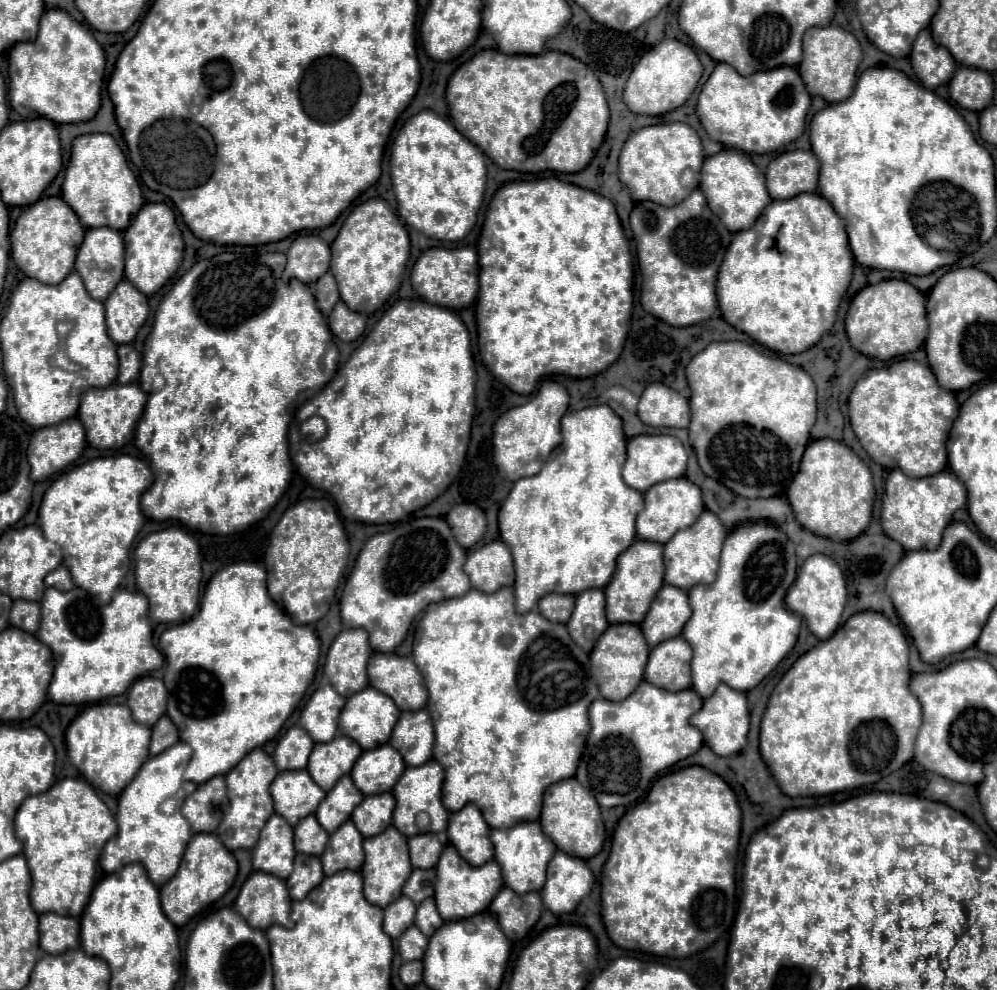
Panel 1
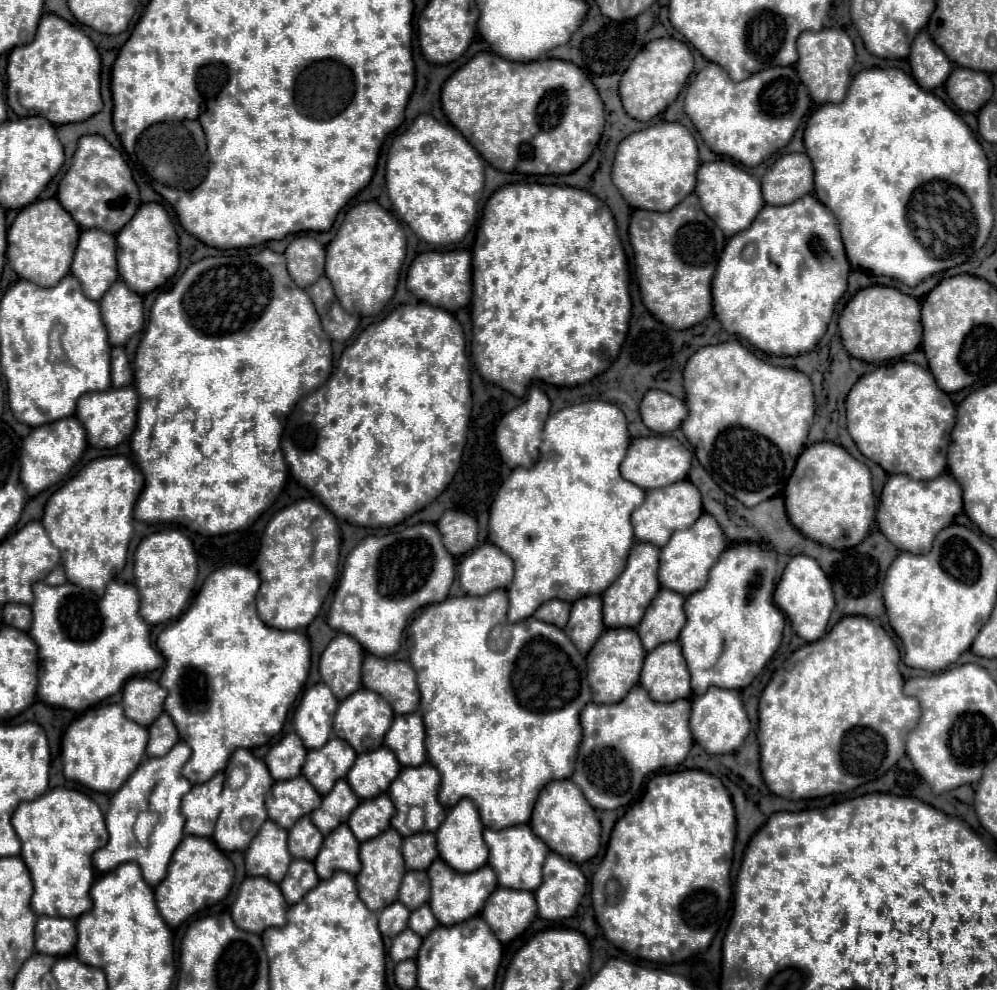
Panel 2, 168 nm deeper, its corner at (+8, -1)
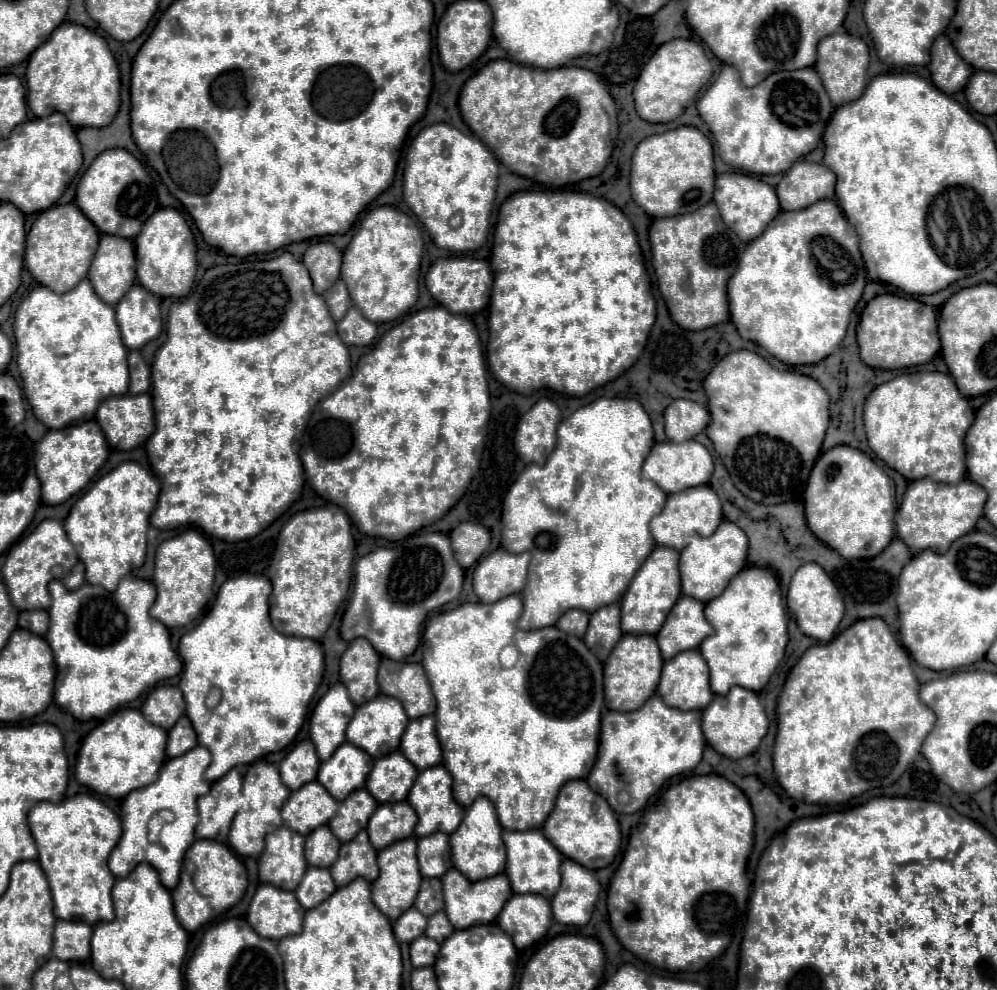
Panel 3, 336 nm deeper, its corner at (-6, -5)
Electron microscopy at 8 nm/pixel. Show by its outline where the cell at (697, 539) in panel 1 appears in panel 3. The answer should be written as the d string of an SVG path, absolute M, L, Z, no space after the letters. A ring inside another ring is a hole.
M724 520L718 530L704 538L694 536L690 544L680 552L679 571L681 578L681 596L696 598L700 602L710 602L712 598L720 596L728 582L746 568L746 556L748 556L748 538L742 528L738 528L734 522Z

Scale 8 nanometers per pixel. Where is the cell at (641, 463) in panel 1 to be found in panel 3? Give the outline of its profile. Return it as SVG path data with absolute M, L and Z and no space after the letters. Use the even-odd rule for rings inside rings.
M688 440L688 442L656 442L650 456L646 458L644 466L642 466L642 476L656 482L666 494L674 494L692 486L702 486L708 484L710 476L714 472L714 462L712 456L708 452L706 446L702 446L696 440Z

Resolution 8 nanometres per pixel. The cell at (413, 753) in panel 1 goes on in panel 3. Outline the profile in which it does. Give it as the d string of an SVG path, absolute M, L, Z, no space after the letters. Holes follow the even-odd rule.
M422 716L422 718L410 720L400 748L402 748L402 754L418 770L426 770L428 766L442 764L442 750L436 738L434 716Z

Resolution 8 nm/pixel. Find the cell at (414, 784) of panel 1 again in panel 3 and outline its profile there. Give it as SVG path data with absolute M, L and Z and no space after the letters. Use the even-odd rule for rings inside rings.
M432 766L428 770L422 770L408 794L408 802L418 814L418 824L414 830L418 838L434 832L452 834L452 830L456 830L456 826L460 824L460 818L464 818L464 808L452 796L452 776L444 766Z

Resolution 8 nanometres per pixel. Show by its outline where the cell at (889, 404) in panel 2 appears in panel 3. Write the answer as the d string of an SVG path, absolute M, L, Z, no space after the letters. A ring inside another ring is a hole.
M900 374L872 390L864 404L864 428L872 452L908 480L932 478L956 484L966 476L964 434L974 422L970 402L958 392L950 374Z

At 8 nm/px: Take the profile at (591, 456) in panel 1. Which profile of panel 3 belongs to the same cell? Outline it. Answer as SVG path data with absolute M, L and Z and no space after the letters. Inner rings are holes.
M598 398L560 424L558 444L544 466L526 466L510 486L502 506L502 548L510 554L532 554L528 584L522 592L522 630L554 626L572 608L594 612L600 606L620 602L628 582L654 548L648 524L666 504L666 492L642 478L640 472L652 446L654 428L638 400Z

